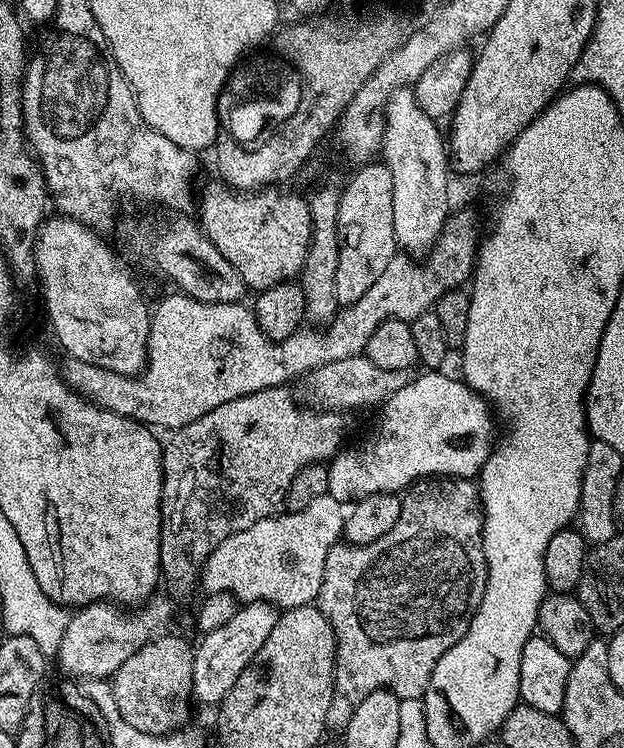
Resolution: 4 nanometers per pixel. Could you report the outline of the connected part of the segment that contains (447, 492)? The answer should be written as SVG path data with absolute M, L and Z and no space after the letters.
M421 478L403 493L398 522L394 522L394 526L390 526L390 530L386 530L382 538L369 544L355 545L347 542L333 544L330 554L326 554L324 581L318 597L318 606L322 614L326 614L336 639L336 670L332 678L329 725L333 729L336 727L336 730L343 730L350 722L350 714L358 710L358 702L383 688L389 688L401 702L419 701L428 688L430 678L434 674L434 666L438 666L438 658L442 658L442 654L446 654L446 650L450 650L450 646L454 646L454 642L458 642L466 634L472 616L476 612L476 606L482 602L487 577L488 567L484 557L484 510L480 506L479 487L468 478Z

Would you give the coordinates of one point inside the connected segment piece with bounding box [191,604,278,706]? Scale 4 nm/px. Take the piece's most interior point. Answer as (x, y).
(224, 653)

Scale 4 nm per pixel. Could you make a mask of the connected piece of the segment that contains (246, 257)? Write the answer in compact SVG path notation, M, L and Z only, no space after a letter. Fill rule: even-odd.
M213 178L198 192L198 223L210 243L238 270L245 289L253 293L295 281L306 262L312 237L312 219L308 200L279 187L265 186L242 192Z

